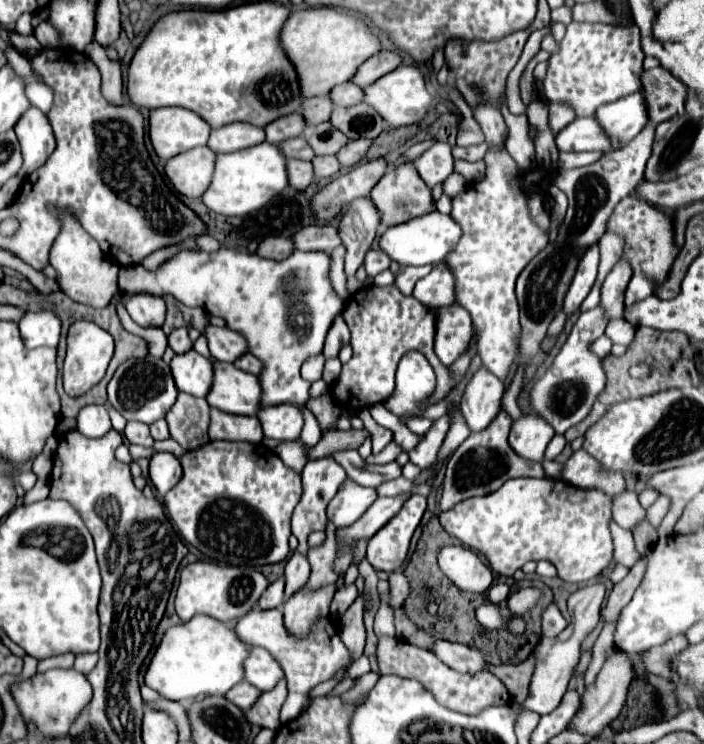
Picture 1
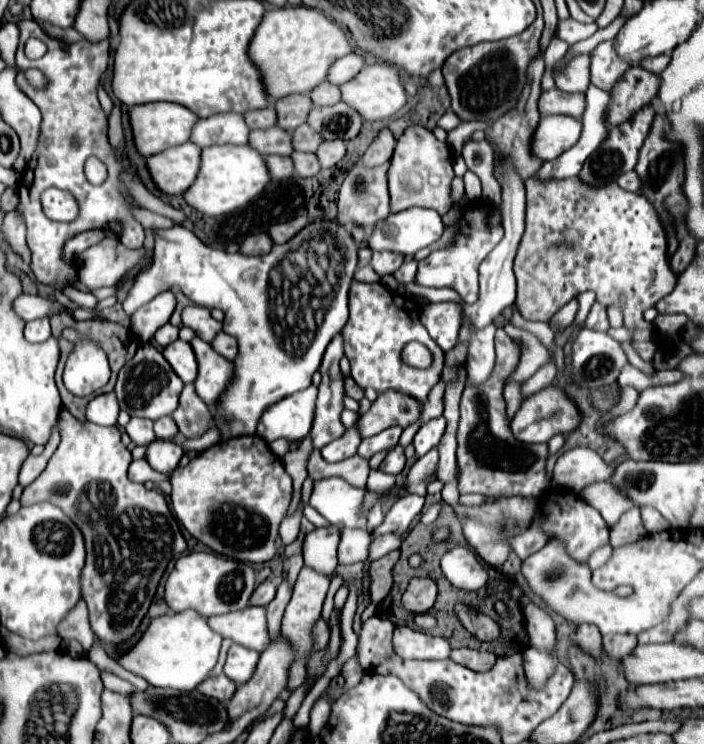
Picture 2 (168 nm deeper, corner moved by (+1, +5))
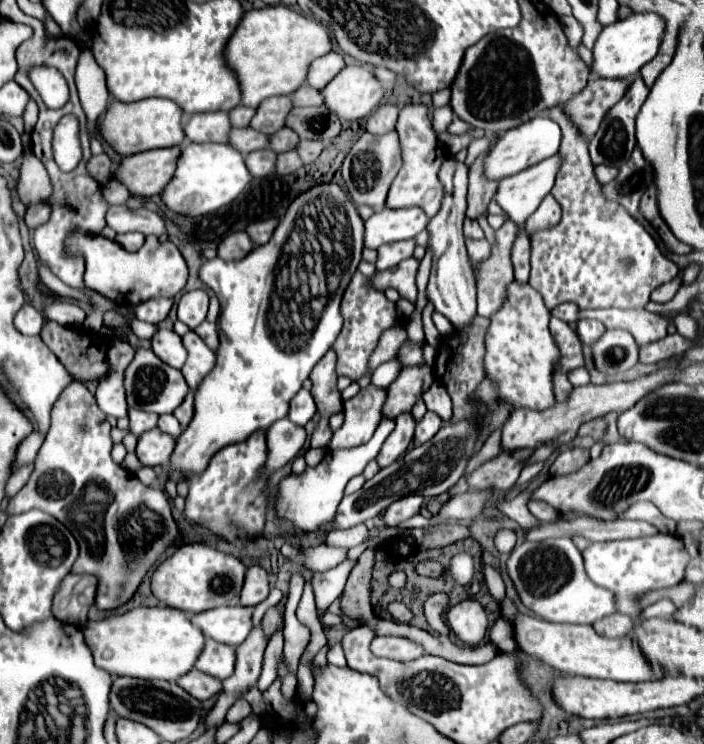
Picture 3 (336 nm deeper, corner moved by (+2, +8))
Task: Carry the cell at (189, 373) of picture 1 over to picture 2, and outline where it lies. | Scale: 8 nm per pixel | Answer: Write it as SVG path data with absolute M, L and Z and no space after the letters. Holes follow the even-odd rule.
M176 339L174 343L170 343L162 349L162 355L166 357L166 361L172 365L172 369L184 383L192 383L192 379L196 379L198 363L196 363L196 355L194 355L190 343Z

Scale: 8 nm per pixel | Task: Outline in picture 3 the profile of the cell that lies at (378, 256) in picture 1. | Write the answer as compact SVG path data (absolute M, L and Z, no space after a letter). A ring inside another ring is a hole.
M403 240L403 242L395 242L395 244L385 244L381 246L377 252L379 252L379 258L375 262L377 270L383 272L387 268L393 268L395 264L399 264L401 260L413 256L413 248L415 248L415 242L413 240Z

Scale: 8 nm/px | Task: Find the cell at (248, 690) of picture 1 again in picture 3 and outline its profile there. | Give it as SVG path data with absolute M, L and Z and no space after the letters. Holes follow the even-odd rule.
M193 668L185 676L181 676L177 684L181 688L185 688L197 700L209 700L209 698L217 696L219 692L223 692L223 682L221 680L217 680L213 676L207 676L205 672L199 672L197 668Z

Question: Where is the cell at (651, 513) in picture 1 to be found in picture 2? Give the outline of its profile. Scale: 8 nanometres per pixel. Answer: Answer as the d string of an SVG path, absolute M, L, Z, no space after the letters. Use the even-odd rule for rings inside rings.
M644 507L642 509L642 523L644 523L648 533L660 533L660 531L670 527L670 523L652 507Z

